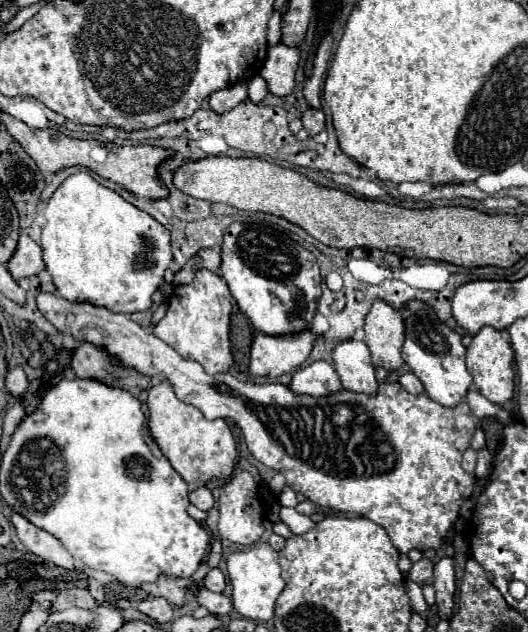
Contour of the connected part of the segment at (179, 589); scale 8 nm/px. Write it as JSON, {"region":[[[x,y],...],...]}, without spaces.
{"region":[[[159,576],[157,582],[153,584],[143,584],[141,588],[151,594],[151,596],[159,596],[165,598],[171,606],[183,606],[185,604],[185,588],[193,582],[193,578],[185,580],[185,578],[167,578],[167,576]]]}

